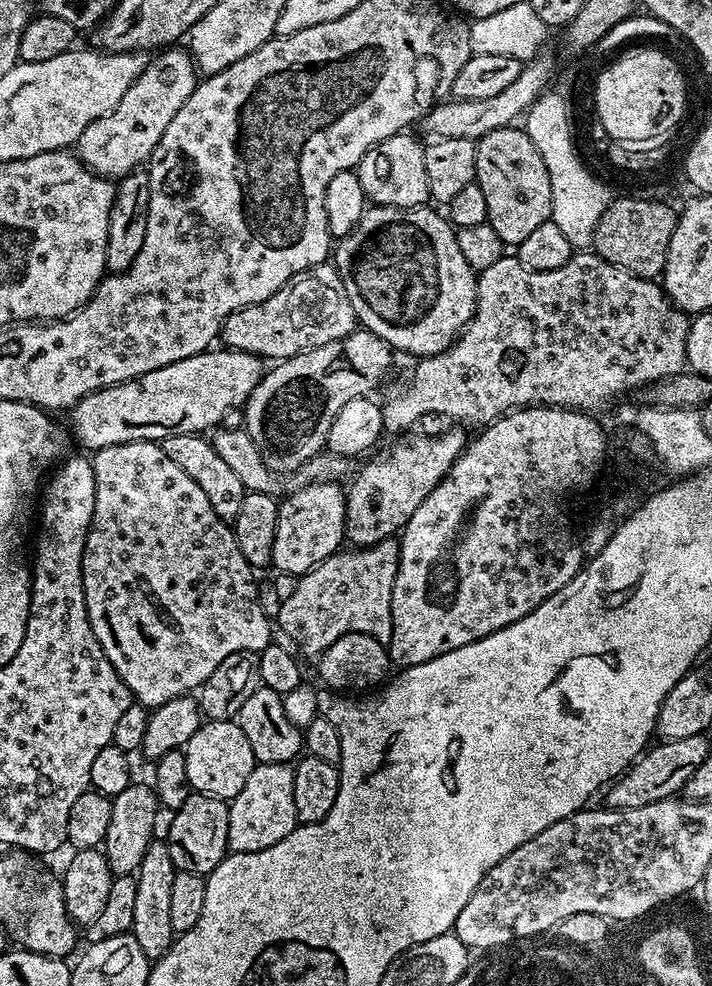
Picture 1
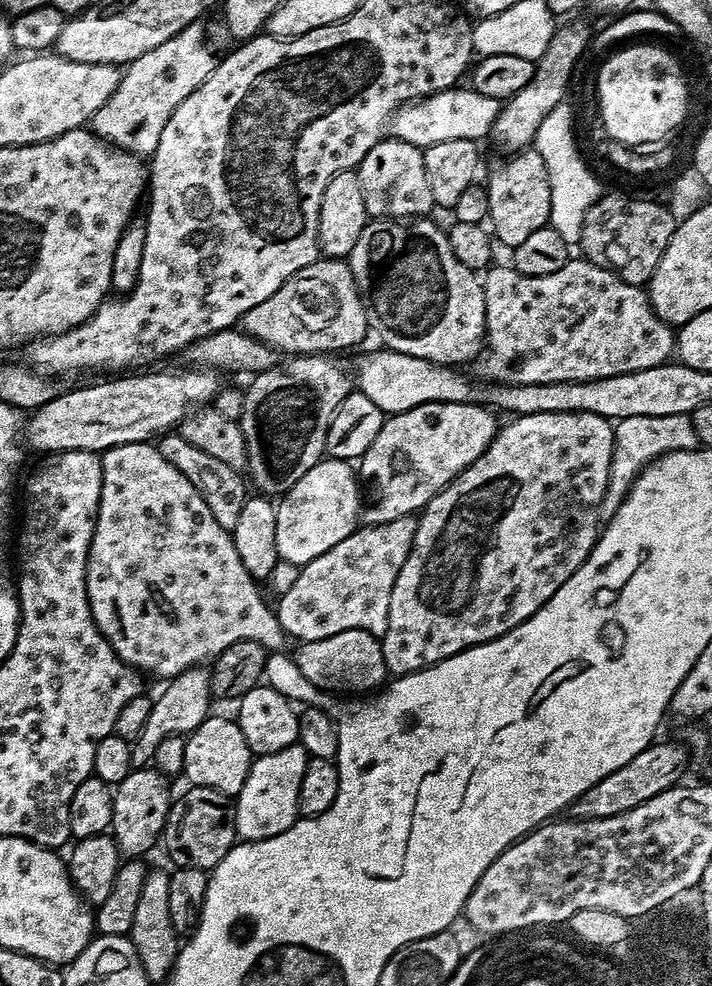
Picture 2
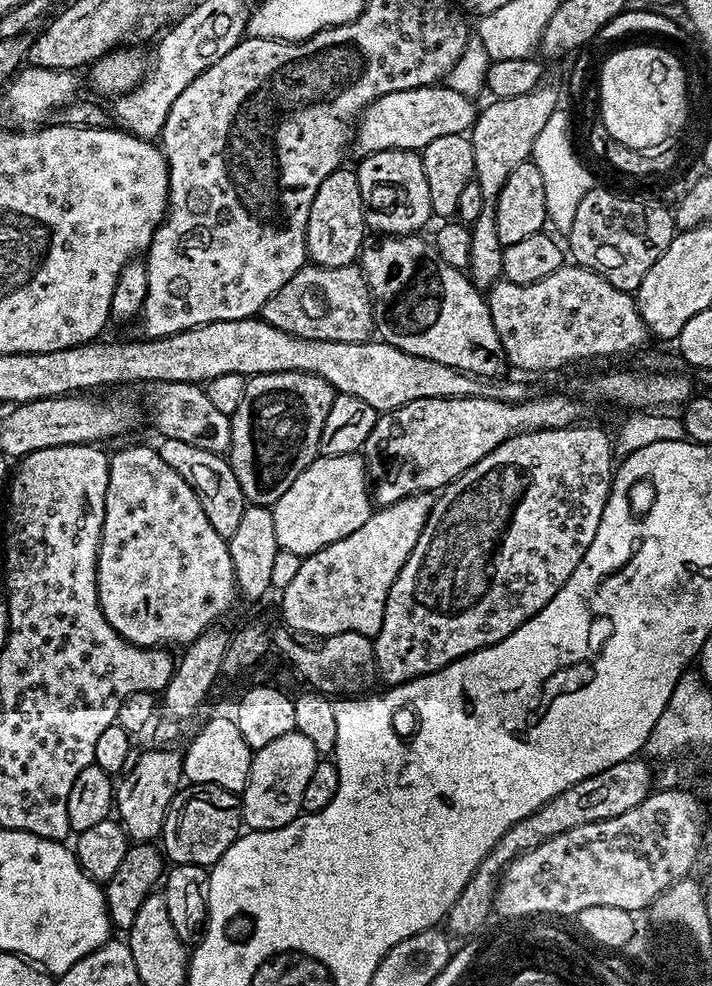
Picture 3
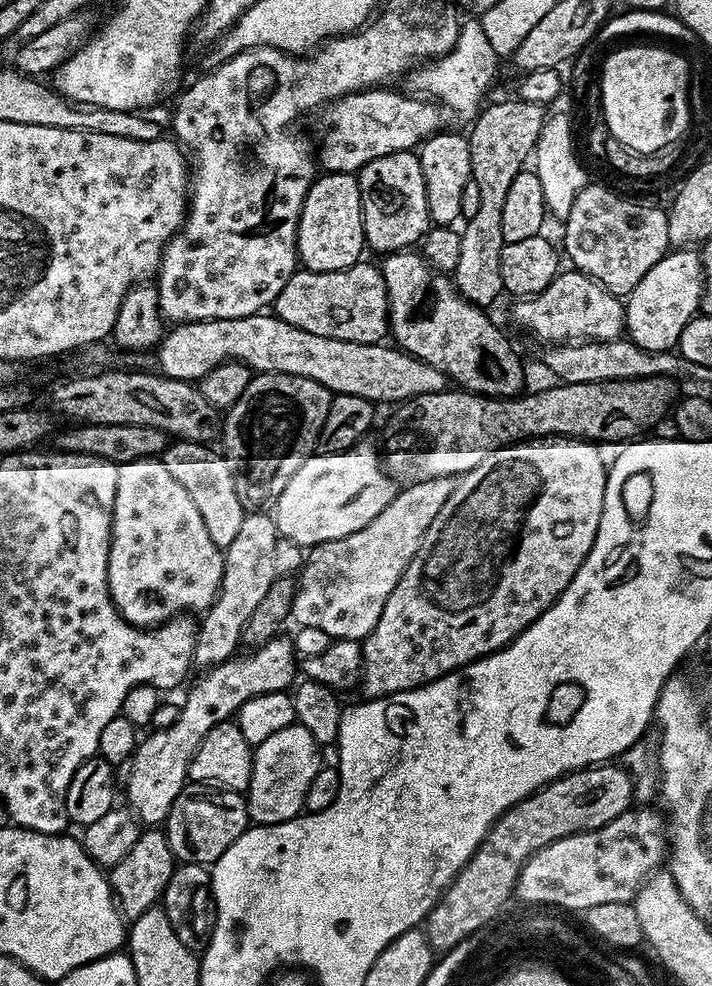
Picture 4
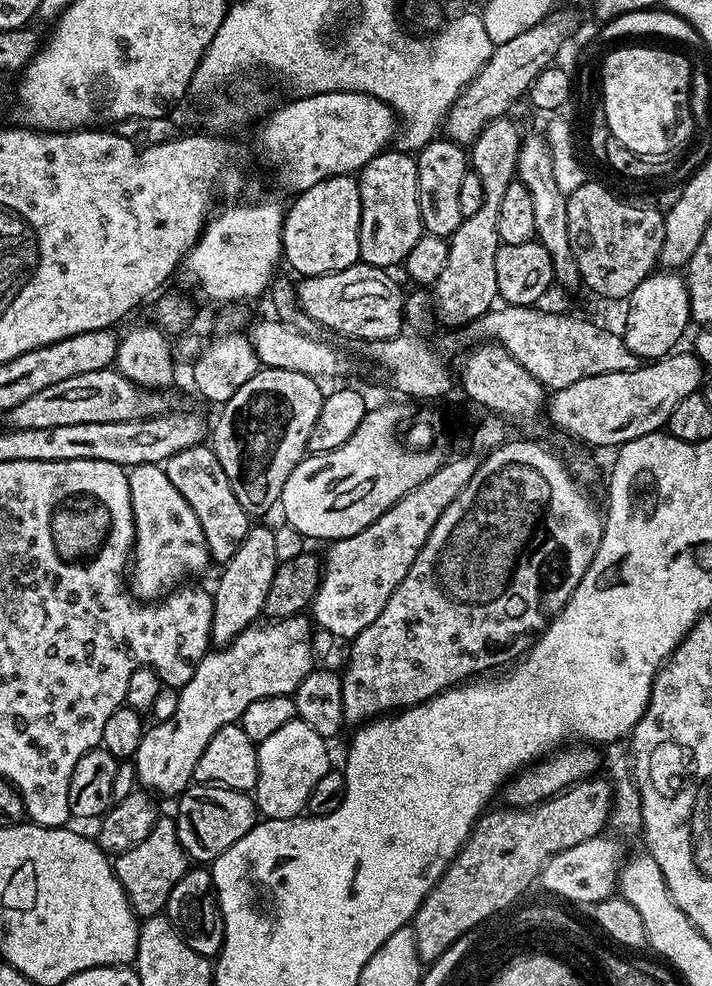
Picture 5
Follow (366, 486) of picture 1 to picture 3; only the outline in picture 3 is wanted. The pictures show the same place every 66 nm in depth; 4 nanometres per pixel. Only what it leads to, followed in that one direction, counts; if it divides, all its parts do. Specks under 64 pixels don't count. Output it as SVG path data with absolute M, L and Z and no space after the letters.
M575 395L544 396L517 404L481 396L418 398L406 406L379 413L370 438L362 449L370 495L377 505L394 504L419 492L443 490L463 472L486 458L502 442L523 432L543 428L571 428L584 412L583 399Z

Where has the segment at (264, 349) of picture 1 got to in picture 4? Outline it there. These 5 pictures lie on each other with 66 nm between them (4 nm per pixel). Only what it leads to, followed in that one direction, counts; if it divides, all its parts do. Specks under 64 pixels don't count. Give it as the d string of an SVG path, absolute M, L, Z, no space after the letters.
M358 262L352 268L337 272L296 271L282 286L274 305L279 320L322 334L322 338L338 338L359 344L379 344L389 335L388 287L379 267Z

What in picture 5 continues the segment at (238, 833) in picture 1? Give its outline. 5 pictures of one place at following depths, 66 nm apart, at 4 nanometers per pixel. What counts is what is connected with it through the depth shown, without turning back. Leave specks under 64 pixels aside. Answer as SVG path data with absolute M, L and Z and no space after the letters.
M298 718L286 722L286 726L274 730L270 738L259 741L258 782L254 789L257 813L265 820L294 820L308 807L310 790L322 778L322 774L330 771L328 764L328 747L326 741L306 722Z

